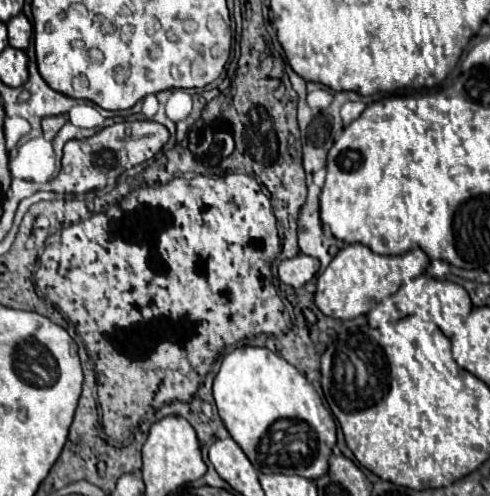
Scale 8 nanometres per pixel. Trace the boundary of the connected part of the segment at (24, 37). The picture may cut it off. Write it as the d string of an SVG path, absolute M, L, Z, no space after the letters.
M24 13L14 15L6 25L8 25L10 45L16 49L26 49L32 35L32 23L26 19L26 15Z

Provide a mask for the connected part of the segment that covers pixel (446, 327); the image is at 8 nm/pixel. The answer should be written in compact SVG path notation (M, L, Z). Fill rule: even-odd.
M426 275L416 277L416 279L408 281L408 283L404 283L388 301L382 301L382 303L384 305L378 307L378 311L370 311L368 313L368 323L370 325L374 325L378 321L376 317L384 317L382 319L382 323L384 323L384 321L398 321L398 319L402 319L406 315L422 315L422 317L428 317L430 321L434 321L442 329L442 333L446 337L452 337L454 331L466 321L466 317L472 311L472 301L470 301L466 289L462 289L456 283L438 281L438 279L426 277Z

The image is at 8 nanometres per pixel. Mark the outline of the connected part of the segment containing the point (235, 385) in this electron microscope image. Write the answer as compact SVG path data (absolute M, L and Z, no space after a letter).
M238 347L228 353L214 379L214 401L232 439L260 473L286 473L318 479L328 469L328 457L336 443L336 423L310 381L286 359L262 347Z

